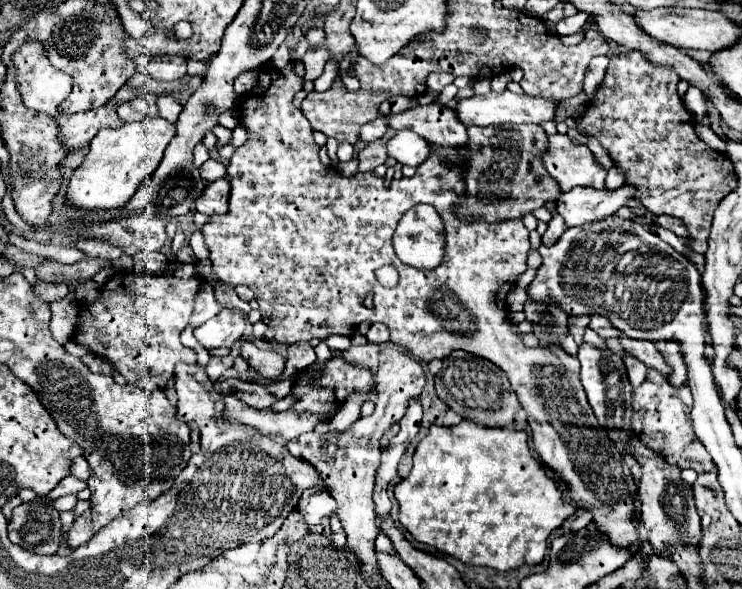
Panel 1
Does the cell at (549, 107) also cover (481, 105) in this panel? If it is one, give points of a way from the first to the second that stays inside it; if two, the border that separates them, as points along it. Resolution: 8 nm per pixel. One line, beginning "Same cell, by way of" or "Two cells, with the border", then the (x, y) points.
Same cell, by way of (511, 105)

